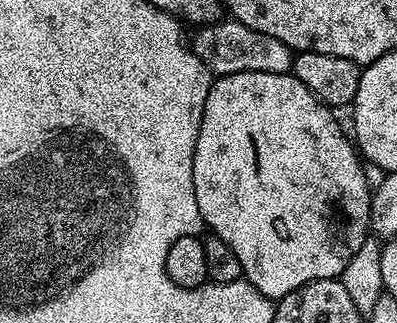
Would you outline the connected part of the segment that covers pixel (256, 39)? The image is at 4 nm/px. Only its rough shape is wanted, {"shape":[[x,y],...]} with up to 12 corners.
{"shape":[[233,20],[193,35],[211,75],[289,74],[295,51]]}

